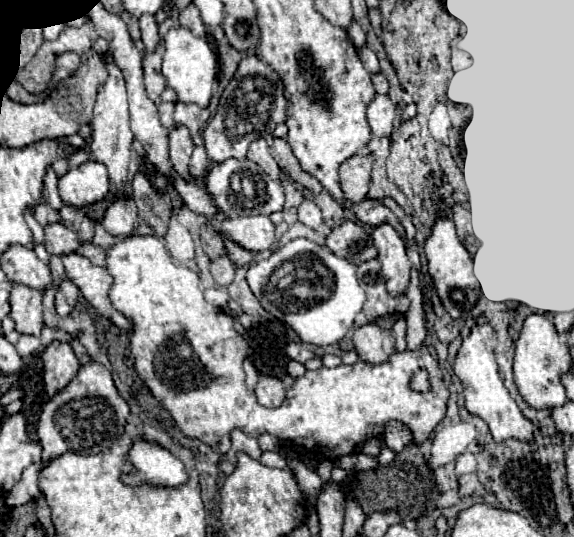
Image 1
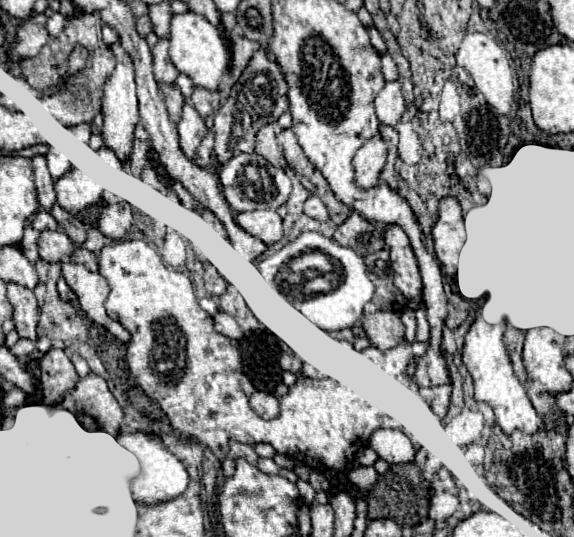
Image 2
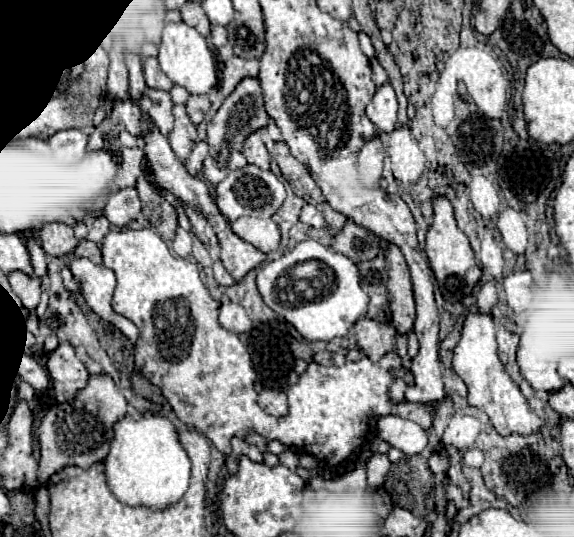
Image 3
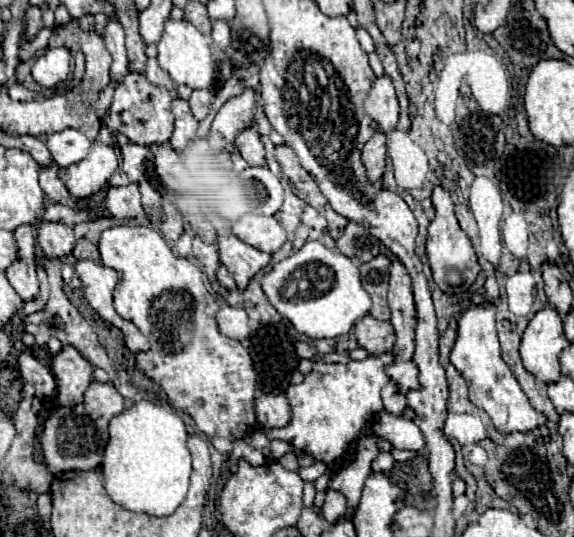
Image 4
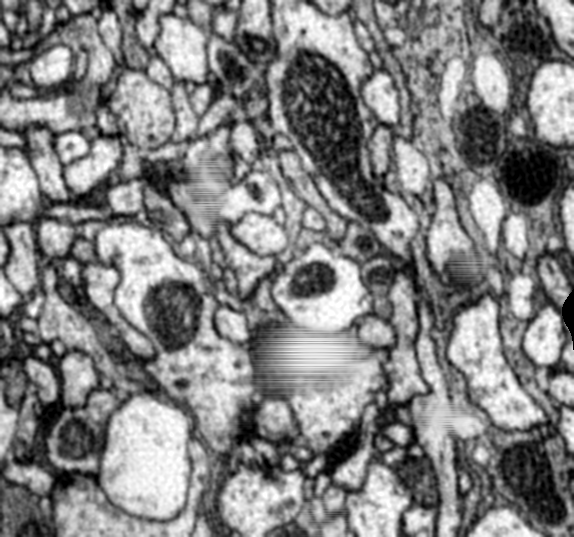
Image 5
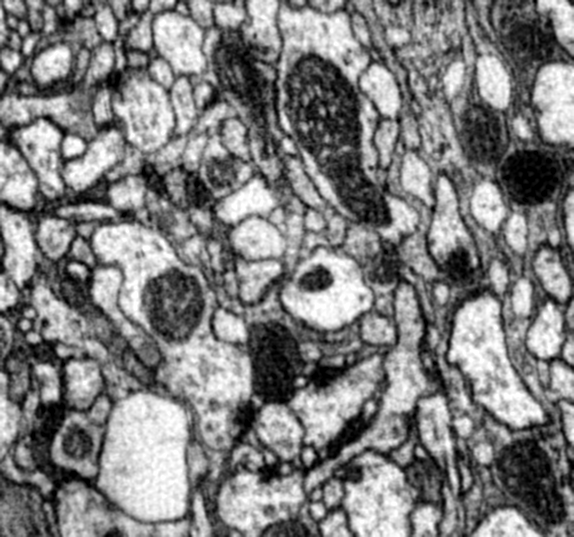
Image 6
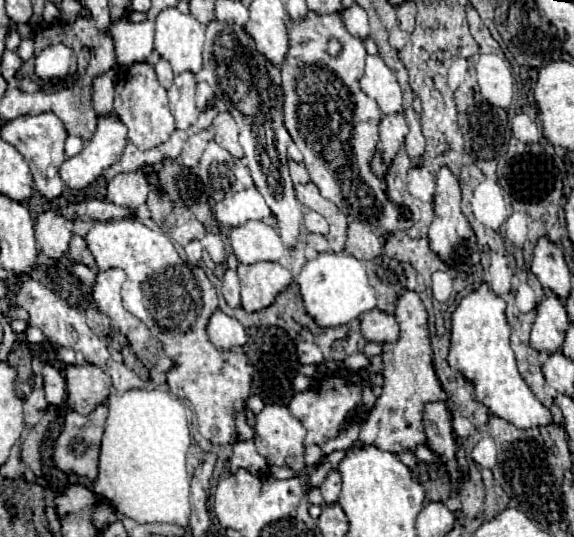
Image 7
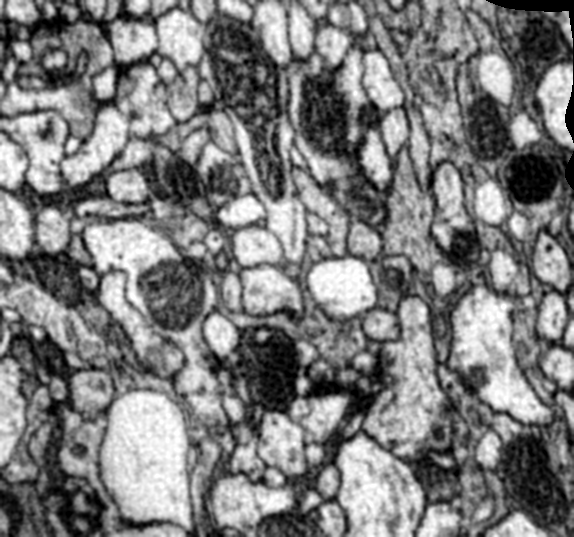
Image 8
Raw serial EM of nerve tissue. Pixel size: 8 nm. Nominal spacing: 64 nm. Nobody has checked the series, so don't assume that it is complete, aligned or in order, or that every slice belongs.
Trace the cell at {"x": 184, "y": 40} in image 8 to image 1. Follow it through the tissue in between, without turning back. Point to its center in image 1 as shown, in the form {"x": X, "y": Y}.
{"x": 190, "y": 66}

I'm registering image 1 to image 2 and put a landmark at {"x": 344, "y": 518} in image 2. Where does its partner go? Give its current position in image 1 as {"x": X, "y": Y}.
{"x": 353, "y": 507}

